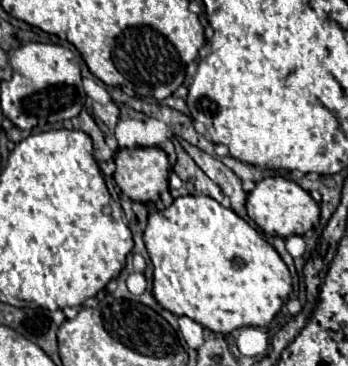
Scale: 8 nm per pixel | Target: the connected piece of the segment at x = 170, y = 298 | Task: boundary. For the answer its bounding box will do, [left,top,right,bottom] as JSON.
[144,196,292,332]

